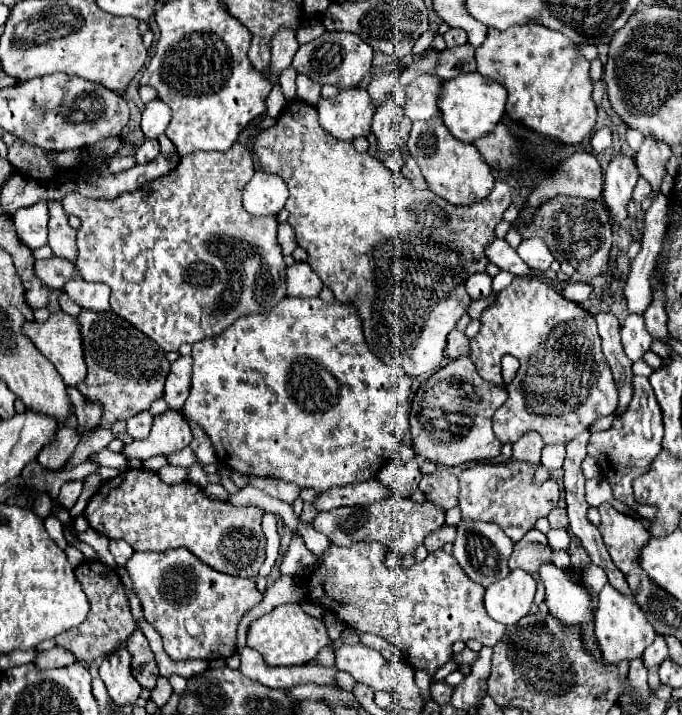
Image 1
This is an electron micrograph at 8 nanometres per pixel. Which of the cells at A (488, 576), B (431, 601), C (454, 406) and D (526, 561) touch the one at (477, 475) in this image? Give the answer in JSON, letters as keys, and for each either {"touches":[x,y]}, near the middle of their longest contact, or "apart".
{"A":{"touches":[491,522]},"B":"apart","C":{"touches":[478,461]},"D":{"touches":[523,535]}}

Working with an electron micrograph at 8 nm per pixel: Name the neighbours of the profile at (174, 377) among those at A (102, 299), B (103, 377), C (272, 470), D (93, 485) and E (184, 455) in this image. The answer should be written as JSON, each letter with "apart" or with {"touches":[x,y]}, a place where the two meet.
{"A":"apart","B":{"touches":[165,380]},"C":{"touches":[190,382]},"D":"apart","E":"apart"}

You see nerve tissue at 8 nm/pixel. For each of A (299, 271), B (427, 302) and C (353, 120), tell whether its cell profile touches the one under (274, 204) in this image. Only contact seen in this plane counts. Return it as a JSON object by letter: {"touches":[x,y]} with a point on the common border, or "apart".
{"A":"apart","B":{"touches":[282,179]},"C":"apart"}

